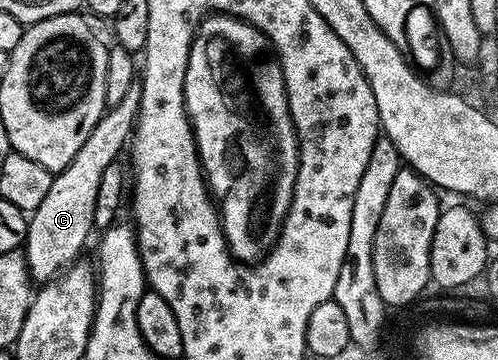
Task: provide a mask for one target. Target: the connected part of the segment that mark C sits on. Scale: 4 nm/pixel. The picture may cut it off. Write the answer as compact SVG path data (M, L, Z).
M136 82L129 86L129 91L125 93L125 98L121 98L121 102L117 102L117 106L108 108L103 113L103 117L97 122L97 126L93 126L93 130L89 134L89 138L85 138L85 143L81 145L81 150L77 150L77 154L73 154L73 162L69 162L69 166L65 166L61 171L54 173L51 177L51 185L49 186L49 194L45 194L41 206L37 206L35 212L30 213L27 221L27 243L25 251L27 253L27 269L31 272L32 281L50 282L56 276L67 271L72 264L80 259L79 256L83 252L83 247L87 244L91 232L95 228L93 222L93 206L97 202L97 189L101 183L101 177L105 175L105 169L110 164L116 163L120 159L119 155L124 155L125 149L128 147L129 141L135 131L135 122L139 119L139 103L141 102L142 83Z

